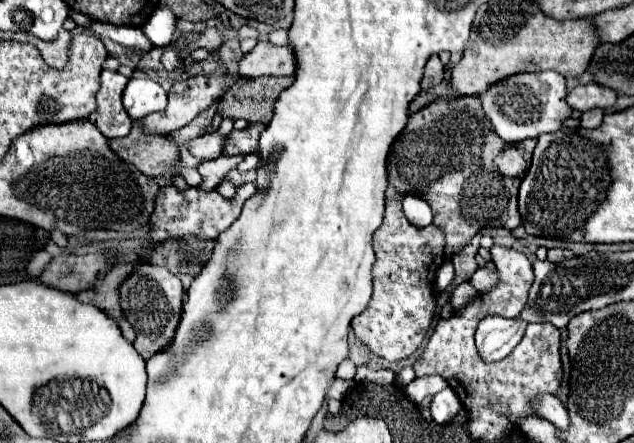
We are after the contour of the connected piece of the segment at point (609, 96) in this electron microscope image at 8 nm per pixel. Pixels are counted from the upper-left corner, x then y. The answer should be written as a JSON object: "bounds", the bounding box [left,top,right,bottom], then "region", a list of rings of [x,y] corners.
{"bounds":[567,83,617,111],"region":[[[585,83],[577,85],[567,95],[567,103],[577,111],[589,111],[589,109],[609,109],[617,101],[617,93],[609,87],[597,85],[597,83]]]}

